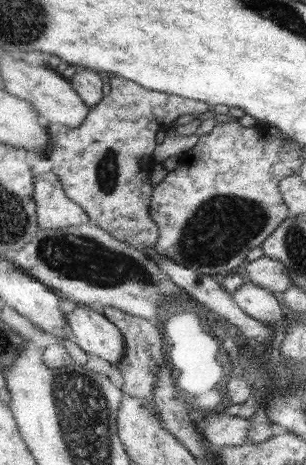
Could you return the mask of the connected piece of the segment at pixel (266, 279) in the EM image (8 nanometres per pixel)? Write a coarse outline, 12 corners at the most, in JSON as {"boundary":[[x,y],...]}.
{"boundary":[[262,256],[242,267],[246,280],[268,292],[289,289],[282,263]]}

